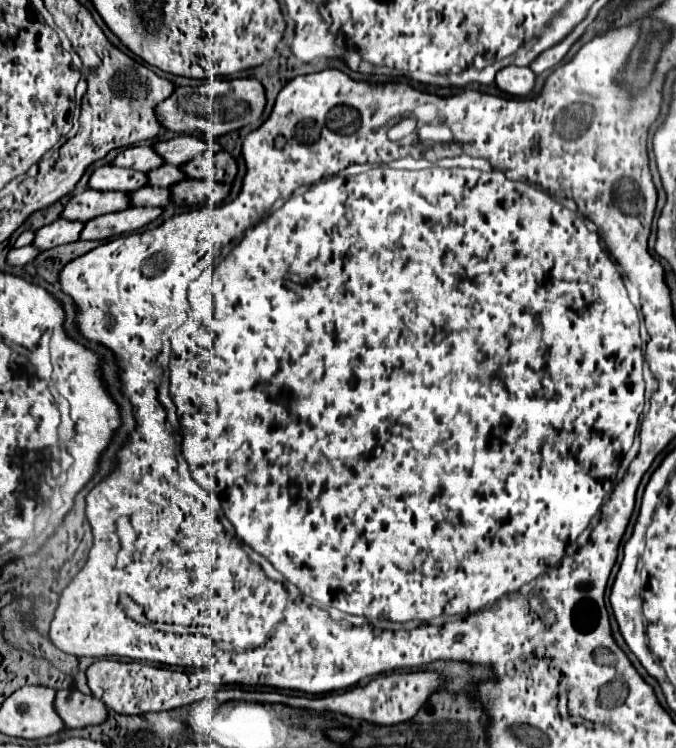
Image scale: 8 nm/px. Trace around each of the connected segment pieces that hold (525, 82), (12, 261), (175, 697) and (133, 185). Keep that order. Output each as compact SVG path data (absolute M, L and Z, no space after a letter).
M508 66L496 74L498 88L512 96L526 96L534 88L534 82L536 82L536 74L530 68Z
M24 246L24 248L12 248L8 252L8 264L10 266L24 266L28 262L32 262L42 250L38 250L36 246Z
M102 658L86 670L86 676L92 694L118 714L146 714L172 710L194 702L192 698L198 698L200 694L208 694L206 690L202 692L202 680L196 676L188 678L188 674L182 670L158 668L142 662L120 662Z
M102 166L96 168L94 174L90 176L90 188L94 190L122 190L122 192L134 192L148 186L146 174L136 172L130 168L120 168L120 166Z

